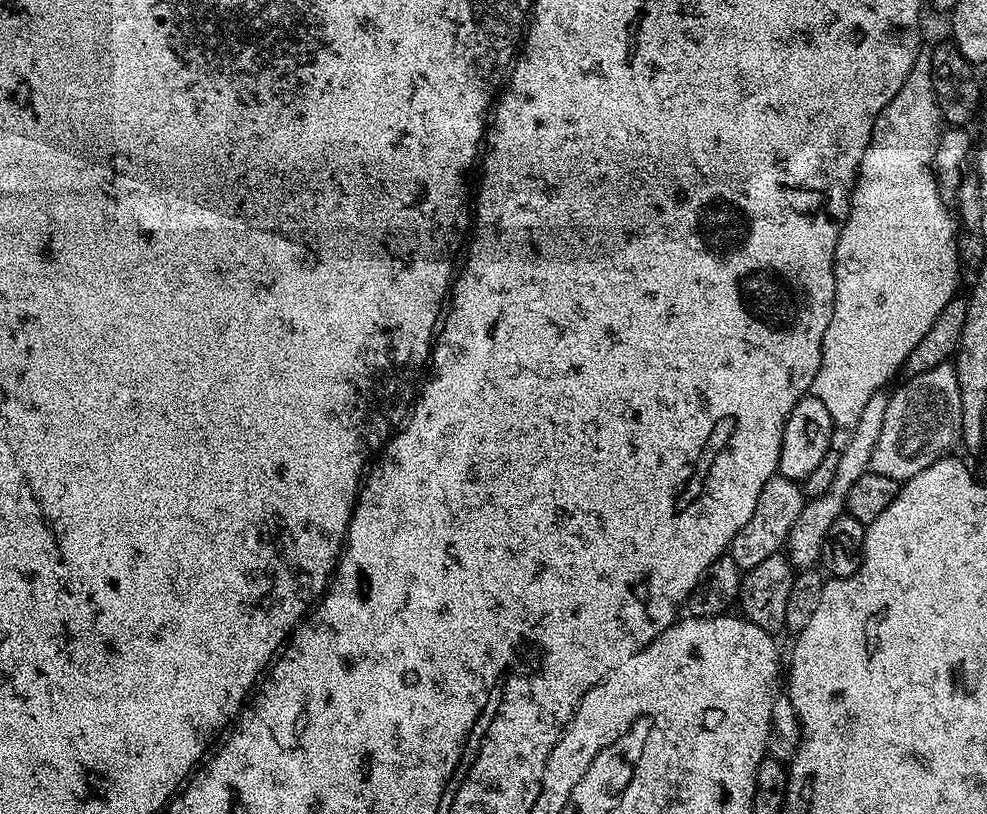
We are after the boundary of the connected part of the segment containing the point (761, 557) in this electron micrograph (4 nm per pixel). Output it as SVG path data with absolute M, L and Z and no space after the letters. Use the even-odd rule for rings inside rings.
M771 476L766 486L762 486L762 494L758 494L758 506L754 514L750 514L750 522L738 530L730 545L730 554L736 565L747 570L777 555L787 545L790 526L794 526L798 514L802 514L805 503L803 487L793 477Z

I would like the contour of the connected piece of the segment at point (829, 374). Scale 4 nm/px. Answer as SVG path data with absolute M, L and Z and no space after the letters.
M927 51L916 53L916 61L910 70L910 74L902 82L902 90L894 94L894 98L884 108L883 112L874 122L872 127L872 140L866 146L866 154L860 163L860 170L856 174L856 186L852 189L852 202L848 205L848 217L844 219L844 225L838 238L838 246L834 250L834 278L836 279L836 293L834 294L834 310L830 318L830 326L826 326L826 334L822 338L822 350L820 351L820 369L812 383L812 392L820 398L820 407L843 430L851 430L858 422L862 409L875 392L885 387L884 383L901 371L907 356L924 335L935 324L940 311L946 306L949 299L957 295L956 287L960 284L960 248L956 245L957 221L953 213L948 213L949 205L940 197L940 188L936 185L936 173L934 161L936 158L936 141L942 131L940 108L936 104L936 95L932 89L932 58Z

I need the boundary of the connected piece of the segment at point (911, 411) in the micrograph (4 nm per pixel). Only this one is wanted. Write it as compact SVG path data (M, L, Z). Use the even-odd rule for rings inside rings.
M947 362L934 366L924 373L909 375L904 385L889 395L886 406L886 418L882 418L882 435L874 446L874 458L870 458L871 471L882 474L882 478L890 478L903 482L914 478L914 474L922 474L926 466L938 462L953 451L952 447L960 444L962 430L962 397L958 394L958 374L956 365Z

